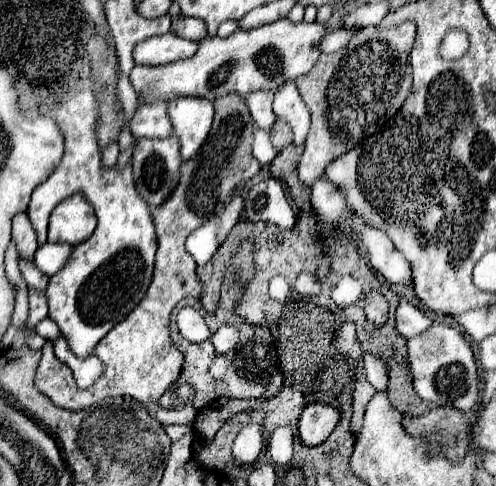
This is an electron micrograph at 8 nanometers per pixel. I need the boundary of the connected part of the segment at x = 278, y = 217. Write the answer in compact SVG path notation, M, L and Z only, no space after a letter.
M272 178L272 196L268 198L268 202L266 198L260 198L260 210L256 210L256 220L268 220L280 228L292 228L292 220L294 220L292 206L284 196L282 184L274 178Z

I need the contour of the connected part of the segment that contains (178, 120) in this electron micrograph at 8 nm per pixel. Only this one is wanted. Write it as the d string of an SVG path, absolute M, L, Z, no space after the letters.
M180 96L168 108L174 134L182 146L182 160L190 160L202 148L214 120L214 106L210 100L196 100L196 96Z

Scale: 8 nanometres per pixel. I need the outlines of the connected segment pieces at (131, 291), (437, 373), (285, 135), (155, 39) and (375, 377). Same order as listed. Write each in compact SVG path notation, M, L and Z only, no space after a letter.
M86 88L62 102L56 108L54 118L66 138L64 158L48 180L32 192L28 206L40 244L46 242L48 216L52 208L68 194L84 194L98 214L94 234L74 248L74 254L66 260L64 268L50 276L46 288L50 304L48 316L58 324L60 332L64 332L72 352L82 358L92 354L94 346L112 330L112 326L122 322L136 304L140 304L142 296L146 296L152 282L158 240L152 210L138 196L132 182L132 162L124 168L102 166L102 152L96 144L96 98L92 96L92 88Z
M436 322L424 334L408 340L408 362L414 376L418 396L430 404L454 406L462 412L472 412L480 404L480 380L474 352L458 326Z
M276 118L274 128L272 128L272 146L280 152L288 144L292 144L292 130L288 124L282 124L280 118Z
M168 32L168 34L152 36L144 42L138 42L134 48L134 62L148 64L148 66L164 66L170 62L190 58L194 56L196 50L198 50L198 42L184 40Z
M366 354L364 356L364 368L366 368L368 382L377 391L385 391L388 385L388 371L386 366L384 366L384 360L376 358L374 354Z

